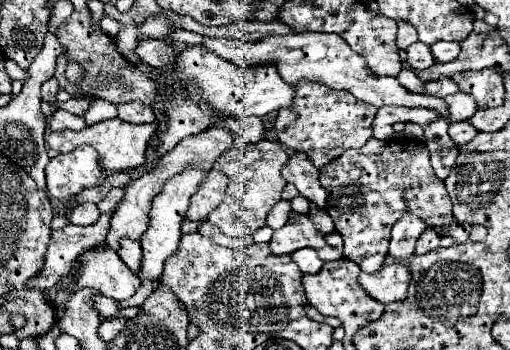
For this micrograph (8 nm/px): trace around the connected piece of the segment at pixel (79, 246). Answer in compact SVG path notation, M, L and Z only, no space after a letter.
M100 214L98 222L92 226L68 224L62 230L54 230L48 252L46 252L44 268L36 278L28 282L28 286L38 288L38 290L54 288L58 284L58 278L62 278L66 270L70 270L78 254L82 254L84 250L90 250L92 246L104 244L110 218L112 214Z

